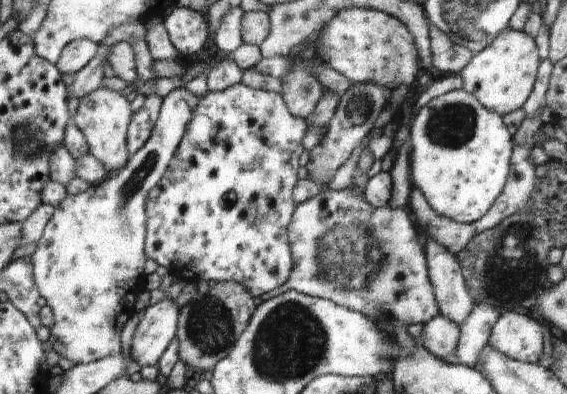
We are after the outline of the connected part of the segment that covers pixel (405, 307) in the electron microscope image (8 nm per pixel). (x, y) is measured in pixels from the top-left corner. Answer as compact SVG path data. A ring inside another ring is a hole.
M328 188L321 190L313 199L296 205L291 223L287 227L287 239L291 245L293 269L291 269L291 273L289 273L289 277L283 286L260 295L259 298L262 301L277 297L285 291L295 290L302 292L303 295L329 299L337 305L343 305L347 309L370 316L388 333L391 332L391 327L395 321L406 327L414 323L423 325L440 314L441 308L438 306L434 286L430 280L430 267L427 267L427 259L425 259L426 249L423 249L423 245L419 243L419 235L417 235L417 229L411 221L411 215L407 213L407 209L395 209L388 205L382 208L373 207L364 195L364 189L353 191L353 189L345 188L335 191ZM325 233L327 233L327 237L341 239L341 241L327 245L327 243L323 243L327 239L327 237L323 237ZM379 241L381 241L381 251L383 251L383 243L385 243L385 265L381 271L377 265L381 259Z

